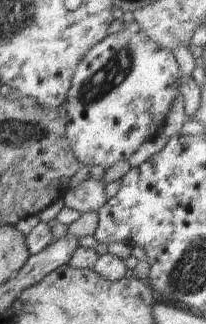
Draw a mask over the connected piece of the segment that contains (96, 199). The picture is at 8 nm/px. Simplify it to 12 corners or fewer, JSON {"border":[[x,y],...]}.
{"border":[[89,178],[64,194],[64,207],[84,214],[106,203],[103,180]]}

